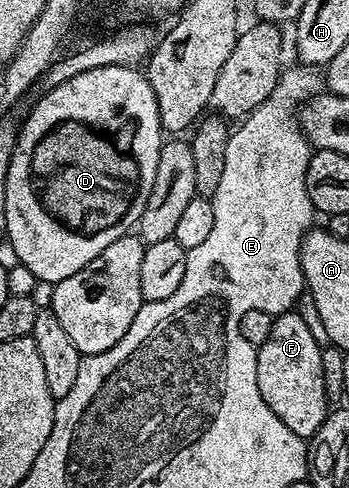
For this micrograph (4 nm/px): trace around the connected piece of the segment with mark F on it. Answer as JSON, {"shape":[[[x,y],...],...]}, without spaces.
{"shape":[[[295,310],[280,313],[274,319],[267,342],[257,349],[257,381],[263,402],[271,406],[283,426],[306,438],[316,434],[331,411],[331,401],[323,386],[321,350],[322,345],[315,342],[307,322]]]}

